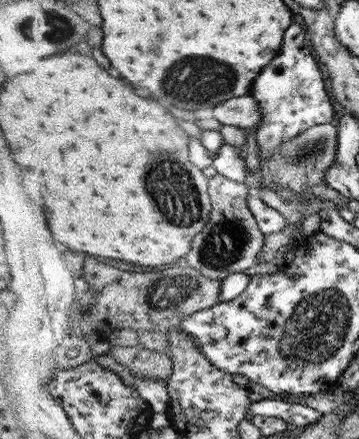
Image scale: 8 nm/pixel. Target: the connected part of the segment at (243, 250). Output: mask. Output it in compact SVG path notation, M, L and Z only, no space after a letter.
M218 172L210 179L210 194L214 202L211 221L204 232L196 236L193 250L185 260L201 274L223 282L230 274L246 272L260 262L267 246L267 234L260 230L260 224L248 206L250 190L246 183L234 181Z

